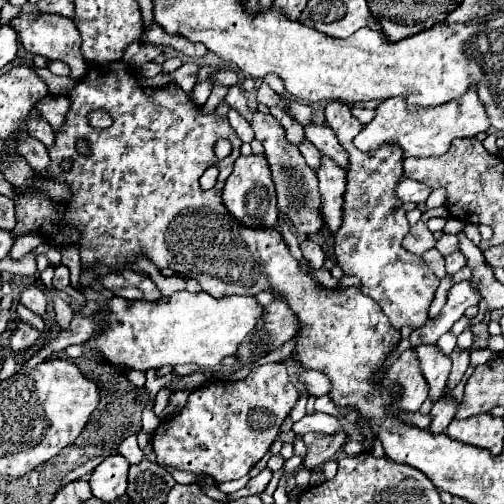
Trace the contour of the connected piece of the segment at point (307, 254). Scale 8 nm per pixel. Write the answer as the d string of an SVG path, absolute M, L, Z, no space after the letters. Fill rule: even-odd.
M304 240L304 242L300 244L300 250L302 250L302 256L304 256L304 260L310 264L312 270L322 268L326 256L324 256L322 248L320 248L316 242L312 242L312 240Z

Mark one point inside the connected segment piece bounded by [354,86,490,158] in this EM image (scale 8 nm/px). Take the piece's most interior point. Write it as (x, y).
(419, 131)

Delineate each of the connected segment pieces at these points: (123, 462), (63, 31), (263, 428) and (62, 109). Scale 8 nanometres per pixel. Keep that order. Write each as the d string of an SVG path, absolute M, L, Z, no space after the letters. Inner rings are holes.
M110 456L100 466L94 468L90 476L92 494L104 502L112 502L126 494L126 472L130 462L124 456Z
M22 14L18 18L14 18L10 22L10 26L18 32L22 46L38 56L44 56L48 60L62 60L70 66L70 78L72 80L80 80L86 70L88 70L88 62L82 56L80 50L80 32L76 28L76 24L60 14Z
M284 364L258 366L238 382L206 382L188 396L186 406L178 414L162 420L154 432L152 448L158 464L206 474L216 482L242 478L268 452L296 400L298 392L288 382Z
M48 94L48 96L46 96L40 104L36 104L34 108L36 108L38 114L44 116L44 118L50 122L50 126L56 130L56 128L60 128L60 126L64 124L64 116L66 116L66 112L70 110L70 102L68 102L66 96L52 96L52 94Z

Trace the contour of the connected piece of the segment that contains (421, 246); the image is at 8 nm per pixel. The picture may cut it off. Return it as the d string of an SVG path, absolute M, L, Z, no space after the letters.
M422 220L410 228L410 232L406 234L406 240L404 240L404 248L418 256L424 254L426 250L434 248L434 244L436 244L436 240L434 240L432 232L426 228L426 222L422 222Z

